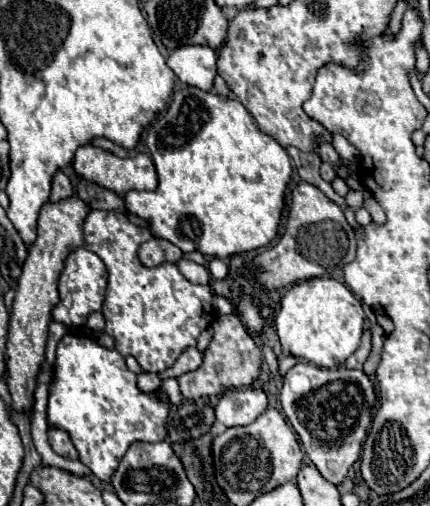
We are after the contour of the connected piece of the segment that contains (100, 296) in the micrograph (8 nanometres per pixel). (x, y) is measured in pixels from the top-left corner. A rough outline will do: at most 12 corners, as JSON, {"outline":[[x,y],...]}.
{"outline":[[86,247],[72,251],[60,275],[52,319],[80,327],[102,309],[106,267]]}

